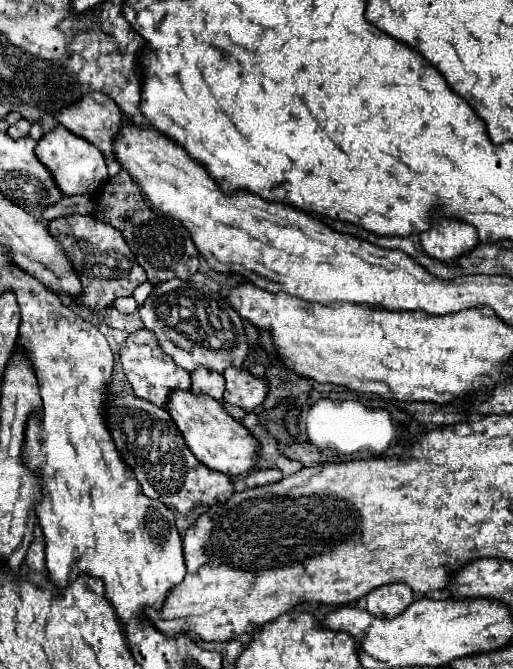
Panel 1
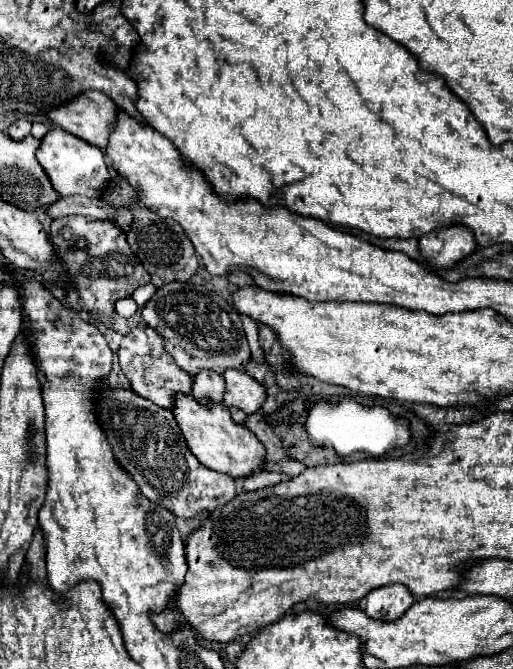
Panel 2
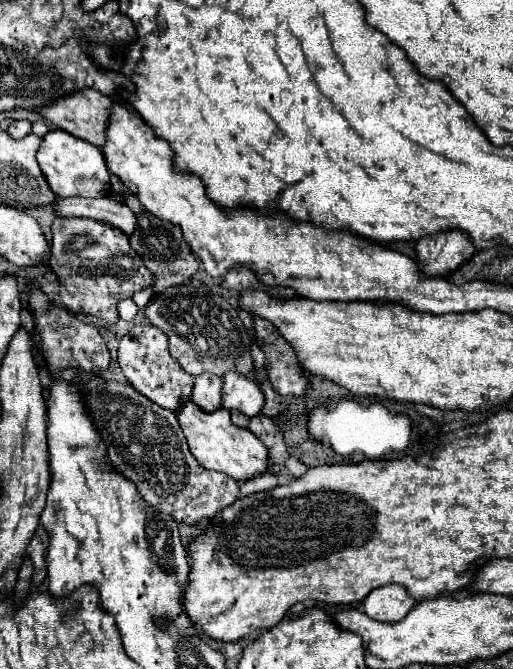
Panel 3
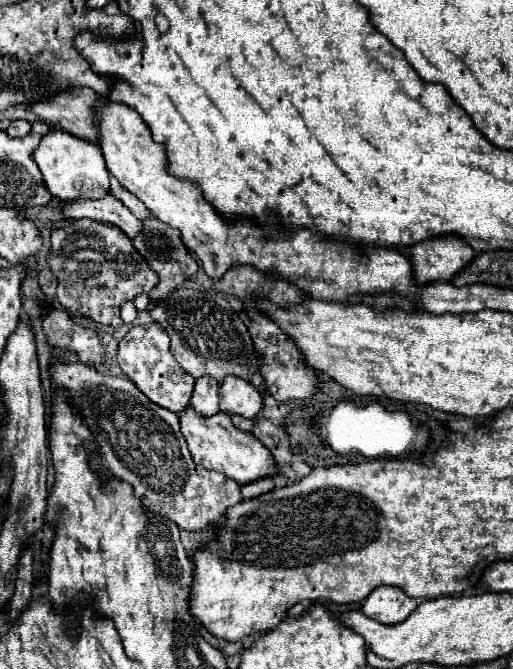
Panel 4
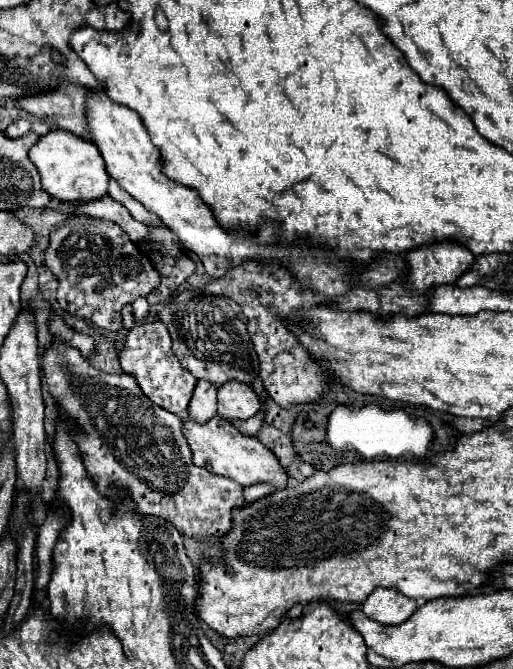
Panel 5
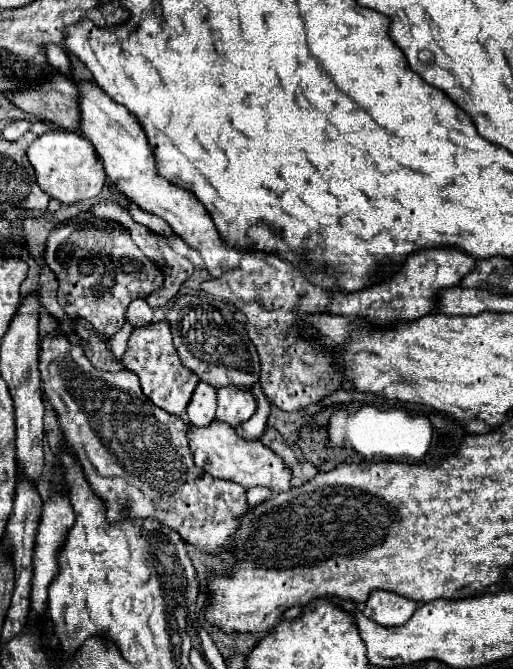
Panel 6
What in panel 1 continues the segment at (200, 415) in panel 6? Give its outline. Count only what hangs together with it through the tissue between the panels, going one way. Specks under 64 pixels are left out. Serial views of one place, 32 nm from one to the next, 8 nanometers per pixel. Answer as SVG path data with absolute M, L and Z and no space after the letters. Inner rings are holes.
M198 366L190 374L190 378L192 378L192 388L190 388L192 392L196 392L196 394L204 392L204 394L212 396L214 400L222 400L224 376L220 372L216 372L216 370L208 368L208 366Z

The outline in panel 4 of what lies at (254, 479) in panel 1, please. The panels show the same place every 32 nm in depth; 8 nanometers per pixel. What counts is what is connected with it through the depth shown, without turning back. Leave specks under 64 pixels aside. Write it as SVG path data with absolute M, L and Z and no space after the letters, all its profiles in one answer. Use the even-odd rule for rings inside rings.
M264 478L264 480L254 480L242 486L242 496L244 498L252 498L252 496L260 496L264 492L270 492L272 488L276 488L276 480L274 478Z

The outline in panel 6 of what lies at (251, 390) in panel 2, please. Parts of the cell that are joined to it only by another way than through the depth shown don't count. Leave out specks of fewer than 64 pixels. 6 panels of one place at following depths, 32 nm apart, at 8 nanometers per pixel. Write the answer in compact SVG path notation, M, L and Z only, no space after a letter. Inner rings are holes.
M236 386L218 388L218 410L216 410L218 420L230 426L238 426L246 422L256 412L256 408L258 404L250 390Z

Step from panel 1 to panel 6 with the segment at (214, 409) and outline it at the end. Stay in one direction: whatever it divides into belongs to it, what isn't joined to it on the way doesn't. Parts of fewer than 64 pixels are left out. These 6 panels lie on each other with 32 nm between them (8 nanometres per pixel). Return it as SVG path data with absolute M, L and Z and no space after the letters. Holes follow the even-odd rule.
M214 420L208 426L194 426L188 424L188 440L194 454L194 464L204 468L208 474L216 478L232 480L244 488L252 486L270 486L274 492L284 492L290 488L290 470L284 466L284 462L266 448L260 440L246 440L236 434L236 430L220 420Z

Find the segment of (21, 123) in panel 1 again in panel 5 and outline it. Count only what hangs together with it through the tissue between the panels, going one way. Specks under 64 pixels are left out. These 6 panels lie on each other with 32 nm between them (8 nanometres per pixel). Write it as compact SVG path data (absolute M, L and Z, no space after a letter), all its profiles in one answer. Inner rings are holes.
M16 120L16 122L12 122L12 124L4 130L4 134L6 134L8 138L20 138L20 136L24 136L28 130L30 130L30 122L28 122L28 120Z

